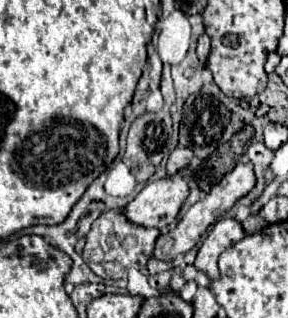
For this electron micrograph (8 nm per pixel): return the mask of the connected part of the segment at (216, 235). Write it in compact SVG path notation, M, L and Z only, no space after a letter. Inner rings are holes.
M223 217L215 223L215 227L211 229L211 233L207 235L207 239L203 241L197 259L195 259L195 267L205 271L211 279L219 277L219 267L217 267L217 259L219 255L233 243L241 241L245 237L245 229L243 225L235 219L235 217Z

